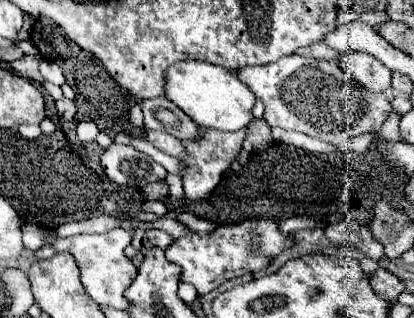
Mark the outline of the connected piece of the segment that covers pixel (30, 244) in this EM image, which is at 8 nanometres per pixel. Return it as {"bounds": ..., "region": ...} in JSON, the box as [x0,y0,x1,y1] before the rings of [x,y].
{"bounds":[23,224,45,250],"region":[[[23,224],[23,244],[27,250],[39,250],[45,244],[45,232],[39,224]]]}

